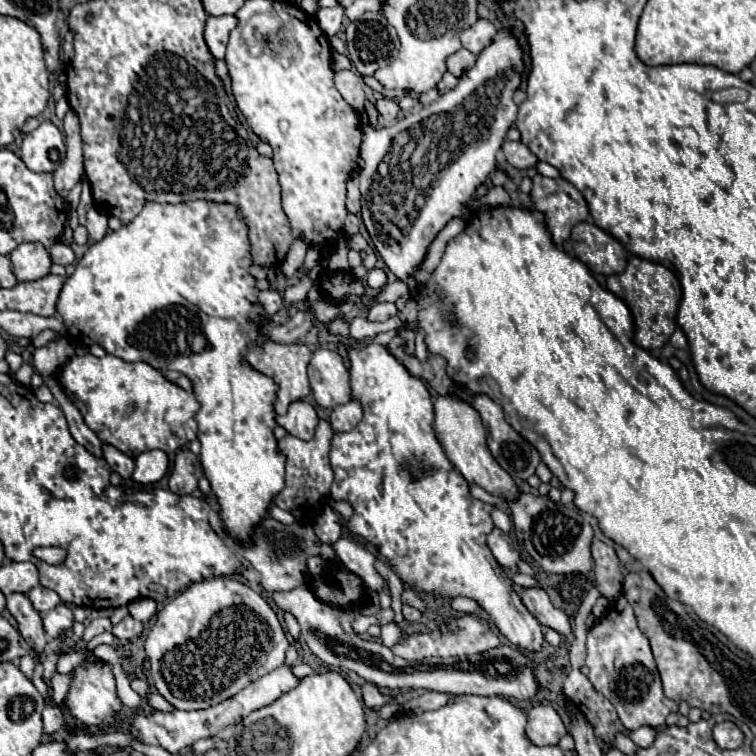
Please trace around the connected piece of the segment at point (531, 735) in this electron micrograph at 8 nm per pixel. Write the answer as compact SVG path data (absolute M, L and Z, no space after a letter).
M533 706L527 714L527 738L535 746L557 744L561 736L567 734L559 714L551 706Z

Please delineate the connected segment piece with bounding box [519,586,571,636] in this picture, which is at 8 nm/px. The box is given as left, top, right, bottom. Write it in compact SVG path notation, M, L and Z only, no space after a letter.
M533 586L533 588L521 588L519 592L521 602L527 606L527 610L543 624L549 626L553 630L557 630L559 634L567 636L571 634L571 624L569 624L569 616L563 610L557 610L547 592L541 586Z

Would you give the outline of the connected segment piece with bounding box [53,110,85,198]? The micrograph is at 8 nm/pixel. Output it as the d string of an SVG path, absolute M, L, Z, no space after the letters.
M73 110L67 112L65 120L65 138L67 138L67 158L61 164L61 168L57 168L53 172L53 180L55 180L55 192L65 198L69 194L69 190L85 176L83 170L83 142L81 142L81 134L79 134L79 118Z

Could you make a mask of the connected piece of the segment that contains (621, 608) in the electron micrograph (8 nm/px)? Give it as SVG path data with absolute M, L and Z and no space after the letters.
M621 596L609 608L607 616L589 630L585 664L589 666L591 684L617 708L619 720L627 730L637 730L641 726L661 728L665 726L667 714L677 712L677 702L669 700L663 694L649 640L639 630L633 608L629 606L625 596Z

